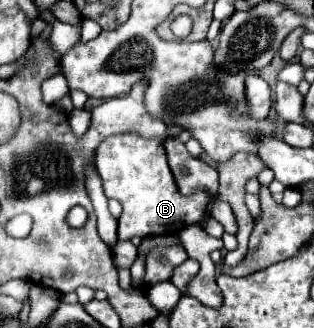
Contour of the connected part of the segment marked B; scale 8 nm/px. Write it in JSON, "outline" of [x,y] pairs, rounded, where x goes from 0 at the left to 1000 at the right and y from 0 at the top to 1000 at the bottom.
{"outline":[[[401,405],[401,412],[369,412],[344,418],[306,466],[306,521],[325,540],[331,564],[331,595],[344,607],[369,607],[389,619],[389,655],[376,668],[376,729],[420,729],[427,716],[439,723],[478,723],[478,716],[567,716],[586,692],[631,680],[637,668],[656,662],[662,637],[675,631],[682,607],[650,601],[650,588],[618,588],[586,601],[554,552],[554,534],[535,509],[522,442],[503,424],[459,424],[433,405]]]}

